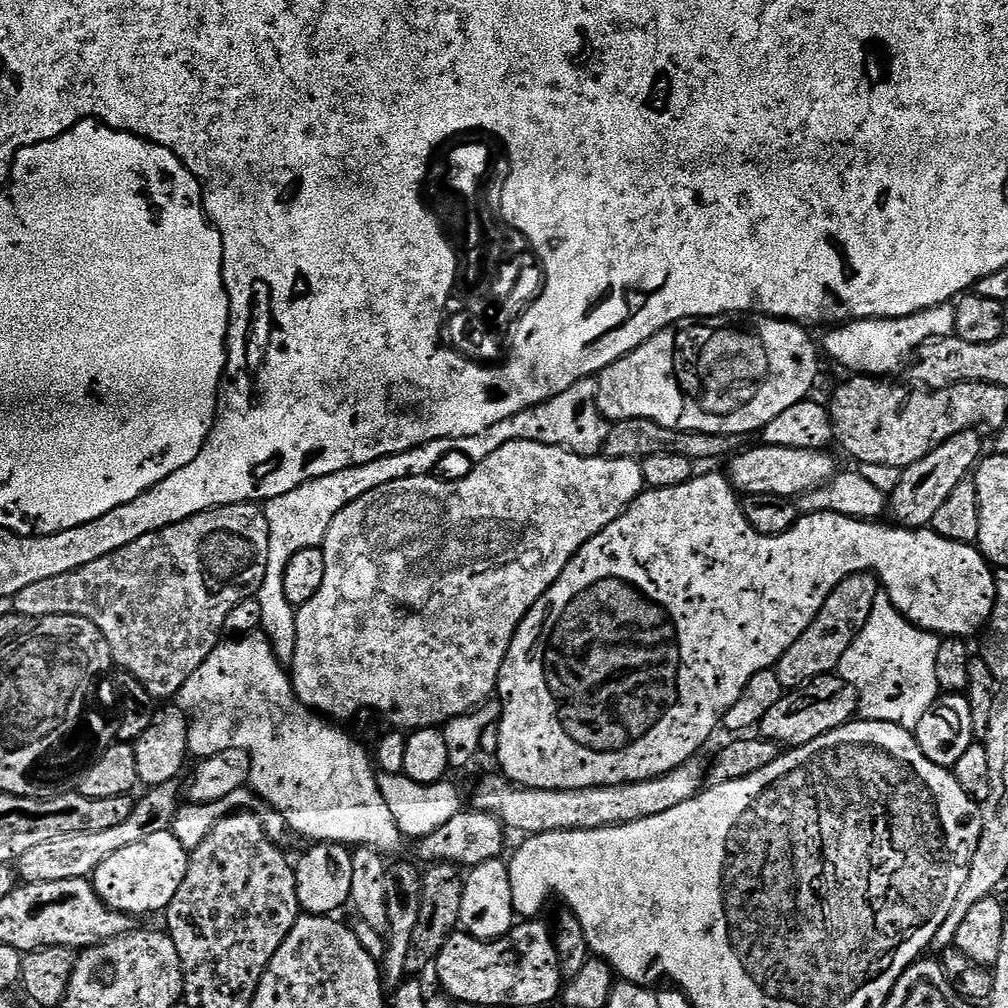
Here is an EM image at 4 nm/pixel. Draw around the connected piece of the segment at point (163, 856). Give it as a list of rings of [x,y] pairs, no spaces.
[[[172,830],[150,834],[150,838],[142,838],[142,842],[134,842],[134,846],[126,846],[126,850],[118,850],[118,854],[106,858],[90,879],[107,908],[133,918],[148,916],[151,912],[163,913],[170,906],[174,894],[178,894],[182,878],[186,878],[189,855]]]

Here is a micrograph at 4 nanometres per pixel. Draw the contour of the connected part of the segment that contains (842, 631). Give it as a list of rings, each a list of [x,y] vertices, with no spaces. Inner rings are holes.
[[[856,572],[853,576],[838,582],[830,598],[826,598],[822,610],[818,610],[814,622],[810,622],[810,626],[801,634],[798,642],[794,642],[794,646],[790,646],[790,650],[786,650],[786,654],[782,654],[782,658],[774,666],[778,682],[782,682],[786,690],[791,690],[802,687],[809,680],[819,676],[835,673],[842,662],[842,654],[850,650],[862,626],[866,626],[866,618],[870,618],[874,610],[874,598],[880,591],[880,582],[871,572]]]

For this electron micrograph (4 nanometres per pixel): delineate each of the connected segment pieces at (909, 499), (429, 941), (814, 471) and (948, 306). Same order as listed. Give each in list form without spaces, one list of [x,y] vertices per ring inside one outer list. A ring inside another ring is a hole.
[[[971,428],[950,439],[954,444],[954,458],[934,458],[930,454],[903,469],[901,480],[890,495],[890,514],[892,512],[897,525],[905,528],[928,528],[931,525],[943,502],[950,497],[950,492],[958,482],[970,476],[983,455],[982,440],[977,432],[977,429]]]
[[[433,863],[422,872],[422,910],[418,910],[418,927],[414,930],[414,942],[410,946],[410,954],[406,954],[406,973],[416,978],[435,965],[442,946],[452,933],[457,931],[462,910],[462,894],[465,877],[455,864]]]
[[[763,442],[757,444],[757,448],[746,449],[745,447],[737,451],[727,461],[729,464],[728,468],[726,467],[726,475],[741,497],[754,494],[778,494],[789,498],[799,498],[805,493],[825,487],[838,472],[836,460],[831,456],[831,451],[774,446]]]
[[[951,303],[938,304],[909,316],[890,318],[889,320],[850,320],[828,330],[822,340],[822,352],[832,360],[837,360],[844,368],[849,368],[852,374],[867,374],[873,378],[881,377],[888,370],[894,369],[900,360],[907,361],[917,348],[933,340],[941,340],[943,336],[954,333],[954,307]]]

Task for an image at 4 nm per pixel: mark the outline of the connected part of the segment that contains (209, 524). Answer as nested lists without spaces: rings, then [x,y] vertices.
[[[256,502],[227,504],[221,508],[211,508],[205,512],[194,514],[182,522],[166,526],[161,532],[146,534],[94,562],[86,562],[86,566],[82,566],[78,570],[70,570],[66,574],[58,574],[54,578],[46,578],[43,582],[33,582],[30,586],[25,586],[23,590],[18,590],[16,596],[12,597],[12,612],[15,615],[25,616],[28,622],[35,622],[47,616],[77,616],[94,622],[94,626],[98,626],[98,630],[102,630],[102,634],[110,646],[112,659],[117,669],[129,672],[157,701],[164,700],[167,696],[176,698],[179,697],[182,686],[186,686],[190,674],[194,674],[194,670],[198,670],[198,666],[202,666],[202,662],[206,662],[206,658],[210,658],[212,651],[222,642],[223,636],[220,635],[223,634],[224,627],[228,624],[228,615],[243,600],[248,600],[251,596],[253,599],[259,593],[262,582],[266,578],[266,562],[269,554],[270,526],[266,522],[263,507]]]

